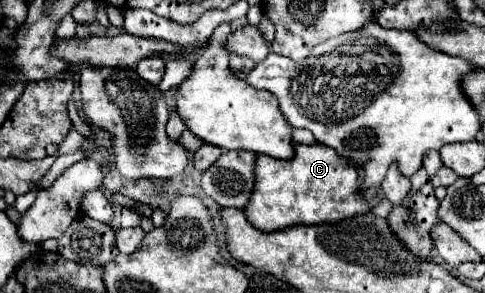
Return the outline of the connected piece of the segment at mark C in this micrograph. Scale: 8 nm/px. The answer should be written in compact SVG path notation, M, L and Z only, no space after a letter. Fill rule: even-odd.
M293 143L293 157L289 161L257 155L255 159L255 187L245 205L247 221L261 231L279 231L291 225L317 225L347 219L369 211L365 197L359 193L361 169L345 163L331 147L315 143Z

